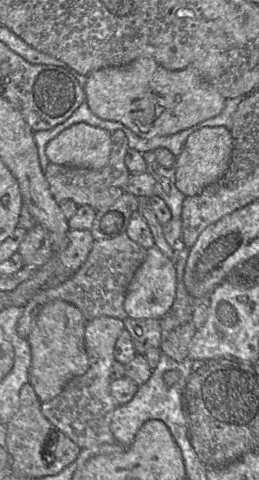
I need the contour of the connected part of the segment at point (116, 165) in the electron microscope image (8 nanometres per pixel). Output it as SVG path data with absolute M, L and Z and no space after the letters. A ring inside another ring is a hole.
M121 130L111 133L112 149L107 165L101 169L76 168L66 165L48 163L45 178L49 184L50 192L55 201L60 204L65 200L71 200L76 205L87 205L96 211L106 209L126 193L127 183L130 177L124 158L129 149L128 140Z

